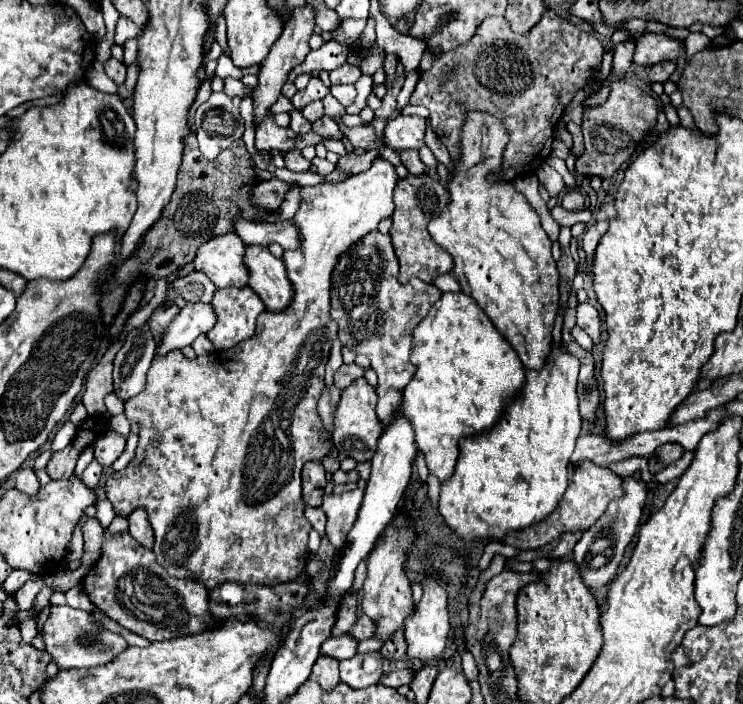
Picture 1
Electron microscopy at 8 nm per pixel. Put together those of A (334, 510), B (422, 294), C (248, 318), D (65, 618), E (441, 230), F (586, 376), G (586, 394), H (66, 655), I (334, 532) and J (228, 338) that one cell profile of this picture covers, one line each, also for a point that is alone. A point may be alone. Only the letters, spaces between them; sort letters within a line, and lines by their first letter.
A I
B
C J
D H
E
F G

